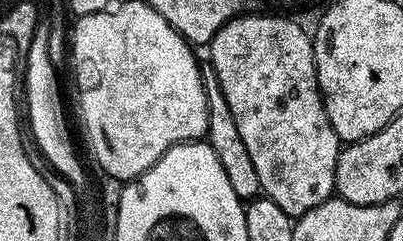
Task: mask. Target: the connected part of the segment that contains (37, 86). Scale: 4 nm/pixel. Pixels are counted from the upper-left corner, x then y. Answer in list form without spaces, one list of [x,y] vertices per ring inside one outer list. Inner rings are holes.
[[[43,18],[38,19],[36,27],[34,28],[34,34],[32,36],[32,42],[30,42],[30,50],[28,50],[27,58],[25,61],[25,67],[23,75],[25,74],[25,92],[27,94],[27,110],[25,106],[25,112],[29,114],[29,126],[33,134],[33,138],[45,156],[46,160],[69,182],[81,182],[85,176],[82,173],[83,170],[79,166],[79,160],[76,154],[73,152],[73,146],[71,144],[71,138],[69,136],[69,130],[67,128],[67,122],[65,120],[65,114],[63,112],[63,104],[61,102],[61,88],[57,80],[57,74],[53,66],[53,62],[49,56],[49,46],[53,44],[53,34],[43,34]]]

